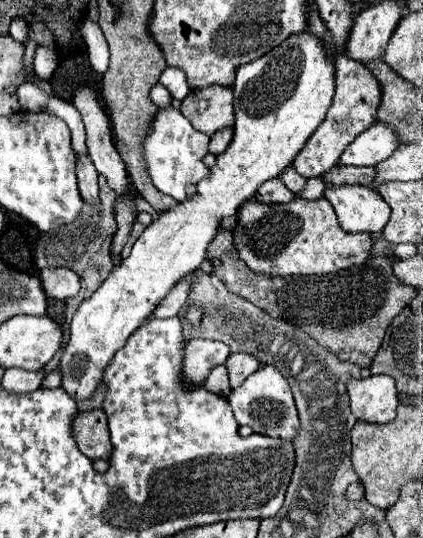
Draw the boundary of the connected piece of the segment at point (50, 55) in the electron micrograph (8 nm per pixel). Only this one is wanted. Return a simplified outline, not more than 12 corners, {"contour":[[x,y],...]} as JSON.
{"contour":[[38,46],[34,72],[52,78],[56,70],[56,50]]}

